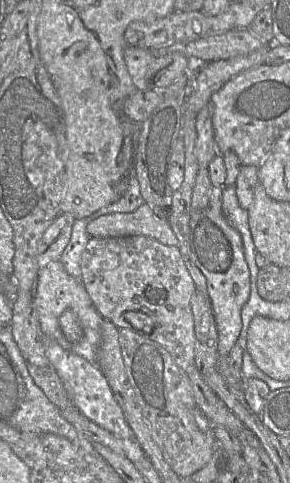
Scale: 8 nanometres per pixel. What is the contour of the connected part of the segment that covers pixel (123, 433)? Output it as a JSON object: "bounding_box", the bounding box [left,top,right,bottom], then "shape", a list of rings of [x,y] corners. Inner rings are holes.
{"bounding_box":[43,334,135,440],"shape":[[[43,334],[46,356],[60,377],[70,403],[84,416],[122,440],[135,439],[123,410],[117,403],[108,381],[97,364],[65,350],[55,340]]]}

